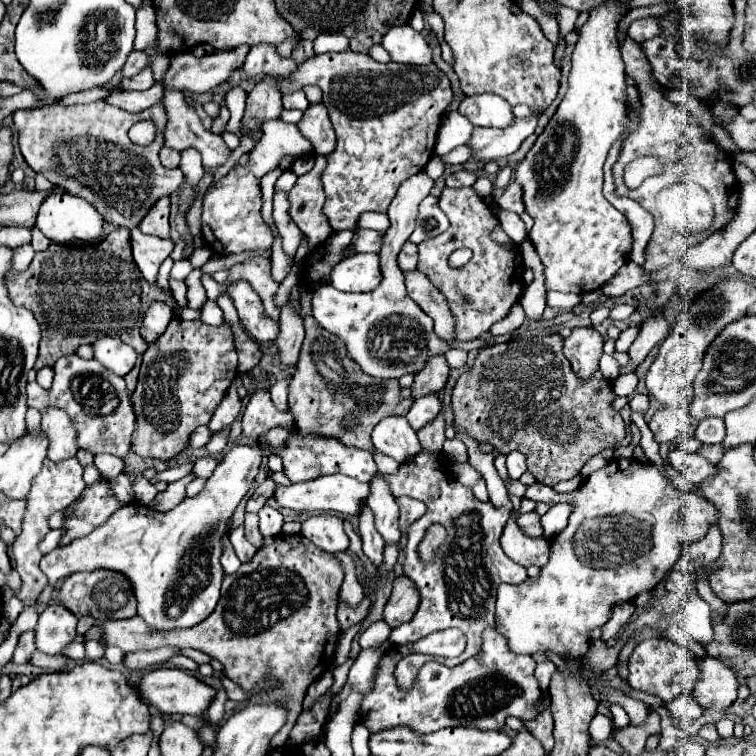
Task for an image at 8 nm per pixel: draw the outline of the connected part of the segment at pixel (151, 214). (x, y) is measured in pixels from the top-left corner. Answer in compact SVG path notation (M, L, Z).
M162 197L142 219L140 231L148 235L156 235L162 239L170 239L170 197Z

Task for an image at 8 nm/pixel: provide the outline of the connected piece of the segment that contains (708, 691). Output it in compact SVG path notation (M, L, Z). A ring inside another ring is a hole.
M704 657L700 669L702 669L702 681L698 683L700 689L694 689L696 701L704 709L714 711L728 709L738 697L736 695L738 679L734 677L734 673L714 657Z

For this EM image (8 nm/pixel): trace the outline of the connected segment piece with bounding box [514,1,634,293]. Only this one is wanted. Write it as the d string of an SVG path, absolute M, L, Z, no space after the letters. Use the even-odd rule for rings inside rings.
M608 1L590 11L586 25L580 29L580 39L572 53L572 69L568 77L568 91L558 105L554 117L548 121L546 129L540 133L524 161L516 167L516 183L522 187L522 199L526 213L534 219L534 227L528 233L534 243L546 271L546 289L564 293L584 293L606 285L618 269L628 263L628 253L632 251L632 227L628 219L612 207L602 195L602 167L608 157L610 147L622 137L630 125L628 105L626 105L626 73L624 61L620 57L616 27L620 17L628 11L626 5L616 5Z

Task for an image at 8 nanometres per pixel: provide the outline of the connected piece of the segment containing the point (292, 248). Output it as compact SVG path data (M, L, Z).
M276 193L274 195L274 221L282 233L282 249L288 257L296 257L296 249L302 241L302 231L298 225L292 221L288 215L288 199L286 193Z

